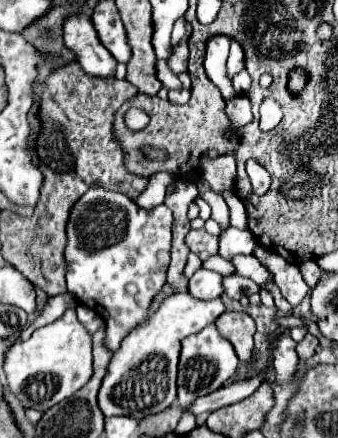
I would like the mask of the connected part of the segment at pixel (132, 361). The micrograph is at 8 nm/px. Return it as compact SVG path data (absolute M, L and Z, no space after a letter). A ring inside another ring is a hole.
M190 292L172 294L172 296L164 298L160 308L144 324L140 324L140 328L134 328L130 332L130 336L124 338L124 344L114 352L114 356L112 356L112 360L108 364L106 376L102 380L100 392L98 392L98 406L100 406L102 414L106 418L108 416L130 416L130 418L142 420L144 416L166 410L176 400L176 366L178 366L180 342L186 336L196 334L204 326L212 324L224 310L226 310L226 306L224 306L222 298L200 300L200 298L194 298Z

